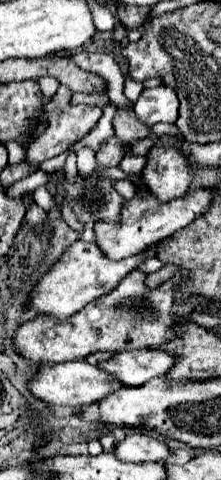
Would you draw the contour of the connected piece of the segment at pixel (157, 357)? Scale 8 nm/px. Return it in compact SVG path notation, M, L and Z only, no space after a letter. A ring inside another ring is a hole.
M138 349L116 353L112 359L98 363L98 367L132 387L144 385L154 377L164 377L176 363L178 357L174 353L166 353L164 349Z

